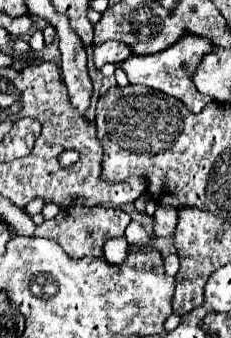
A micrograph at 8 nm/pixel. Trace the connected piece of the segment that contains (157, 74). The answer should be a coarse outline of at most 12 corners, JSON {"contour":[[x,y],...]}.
{"contour":[[188,34],[172,48],[134,54],[120,68],[130,84],[160,90],[200,112],[190,70],[214,48]]}

